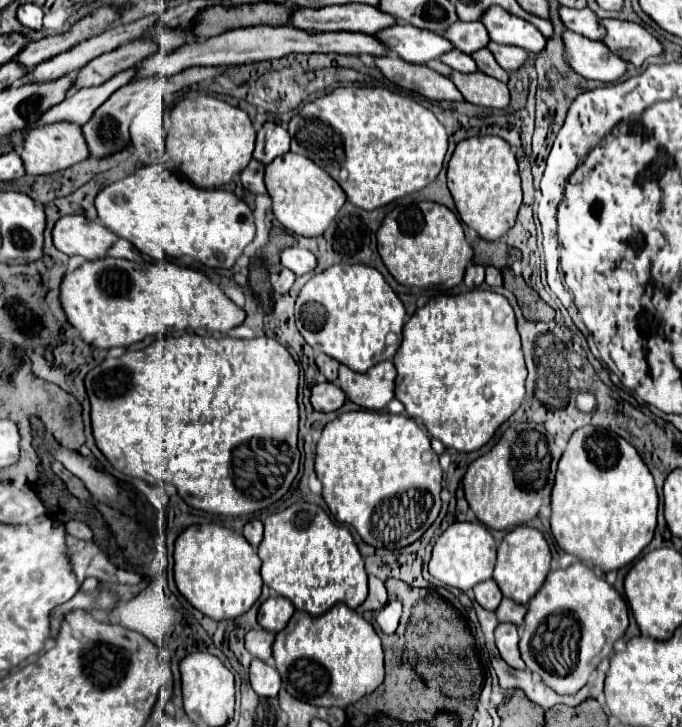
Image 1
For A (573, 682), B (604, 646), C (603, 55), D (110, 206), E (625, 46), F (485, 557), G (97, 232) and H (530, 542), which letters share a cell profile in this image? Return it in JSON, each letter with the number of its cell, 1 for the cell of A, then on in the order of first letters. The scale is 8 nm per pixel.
{"A":1,"B":1,"C":2,"D":3,"E":4,"F":5,"G":6,"H":7}

